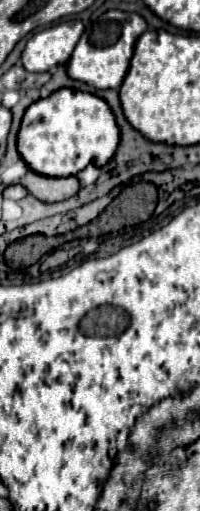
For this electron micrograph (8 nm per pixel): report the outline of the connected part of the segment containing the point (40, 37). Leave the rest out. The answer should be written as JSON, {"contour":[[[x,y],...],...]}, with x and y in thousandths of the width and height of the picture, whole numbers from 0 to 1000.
{"contour":[[[335,39],[175,63],[105,106],[105,121],[145,141],[235,141],[265,129],[325,125],[365,90],[415,67],[405,39]]]}

